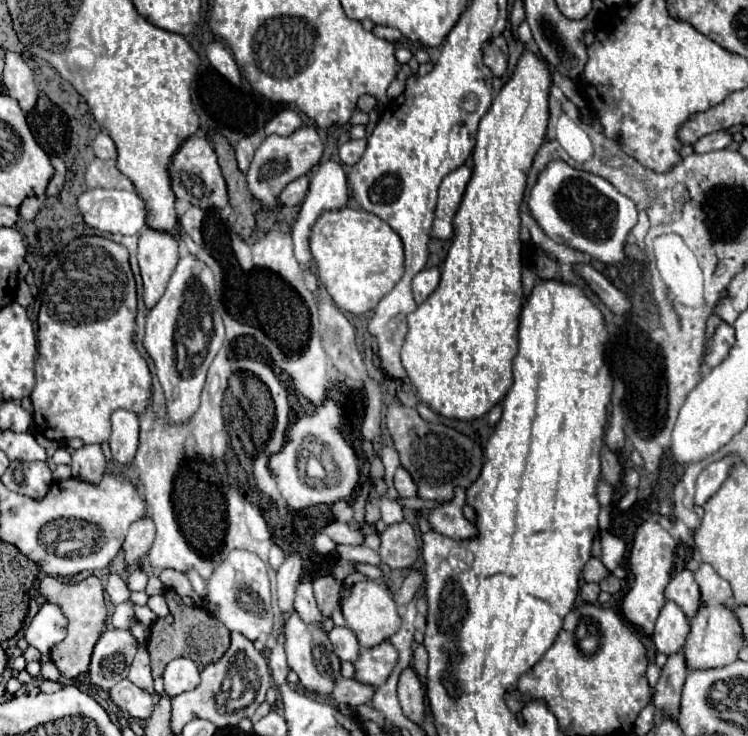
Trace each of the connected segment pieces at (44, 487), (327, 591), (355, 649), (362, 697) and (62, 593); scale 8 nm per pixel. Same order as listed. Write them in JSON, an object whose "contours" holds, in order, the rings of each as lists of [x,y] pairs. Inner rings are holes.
{"contours":[[[[11,461],[9,469],[5,471],[5,475],[1,477],[3,485],[15,493],[21,495],[29,495],[33,499],[41,499],[45,497],[45,493],[49,491],[49,485],[53,483],[53,475],[47,463],[43,461],[35,461],[35,463],[23,463],[23,461]],[[15,471],[23,473],[23,481],[17,483],[15,481]]],[[[325,575],[315,579],[315,599],[319,607],[335,607],[339,599],[339,589],[341,583],[337,583],[335,577]]],[[[333,627],[329,631],[329,641],[333,643],[333,651],[337,653],[337,657],[341,661],[355,663],[355,659],[359,657],[359,643],[357,643],[357,637],[353,635],[351,629]]],[[[339,677],[335,681],[335,689],[333,689],[333,699],[337,703],[347,703],[353,707],[361,707],[361,705],[371,705],[371,695],[375,695],[375,687],[359,683],[357,679],[343,679]]],[[[47,575],[39,583],[39,595],[45,597],[45,601],[55,603],[69,621],[67,637],[51,649],[51,661],[57,665],[57,669],[61,671],[61,675],[65,679],[73,679],[89,669],[93,647],[95,647],[97,639],[101,637],[101,633],[105,631],[107,609],[105,609],[105,599],[103,599],[103,585],[95,575],[91,575],[79,583],[65,583],[57,577]]]]}

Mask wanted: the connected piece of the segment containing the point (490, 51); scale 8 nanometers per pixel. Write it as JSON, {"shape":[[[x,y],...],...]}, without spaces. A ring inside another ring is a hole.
{"shape":[[[503,35],[495,37],[483,51],[483,61],[485,65],[493,71],[495,77],[503,77],[505,75],[505,69],[507,69],[507,59],[509,59],[509,53],[507,53],[507,41]]]}

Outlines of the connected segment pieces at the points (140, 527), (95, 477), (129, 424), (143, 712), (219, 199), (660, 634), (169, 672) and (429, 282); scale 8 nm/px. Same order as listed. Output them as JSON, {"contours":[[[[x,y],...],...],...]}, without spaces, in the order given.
{"contours":[[[[149,517],[135,521],[131,525],[129,533],[127,533],[125,543],[123,543],[123,559],[125,559],[125,565],[139,563],[141,557],[147,555],[147,551],[151,549],[153,537],[155,537],[155,525],[153,525],[153,521]]],[[[99,443],[83,445],[73,453],[73,463],[71,463],[73,477],[89,483],[99,483],[105,471],[107,471],[107,463]]],[[[117,409],[111,415],[111,437],[109,447],[113,459],[127,465],[135,457],[139,445],[139,421],[133,411]]],[[[129,679],[119,681],[111,691],[109,691],[113,703],[127,711],[133,719],[149,719],[153,715],[155,709],[155,701],[153,695],[139,689],[137,685],[133,685]]],[[[191,137],[187,139],[181,149],[173,157],[173,165],[169,169],[171,175],[171,187],[173,193],[201,209],[223,209],[227,205],[227,185],[221,175],[221,169],[217,165],[217,155],[211,147],[211,143],[203,137]]],[[[667,601],[657,617],[653,631],[653,643],[657,651],[663,655],[673,655],[675,651],[683,651],[687,635],[689,635],[687,617],[675,603]]],[[[185,657],[173,659],[163,671],[163,681],[165,681],[165,695],[169,697],[191,691],[199,685],[197,665]]],[[[433,267],[433,269],[423,269],[415,275],[413,279],[413,295],[415,295],[415,303],[423,303],[431,293],[433,289],[439,285],[439,269]]]]}

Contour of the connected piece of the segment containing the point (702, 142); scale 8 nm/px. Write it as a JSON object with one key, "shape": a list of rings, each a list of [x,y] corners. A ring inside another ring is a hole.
{"shape":[[[717,131],[717,133],[709,133],[703,139],[699,139],[693,145],[695,153],[707,153],[707,151],[715,151],[715,149],[725,149],[731,143],[731,135],[727,135],[725,131]]]}

